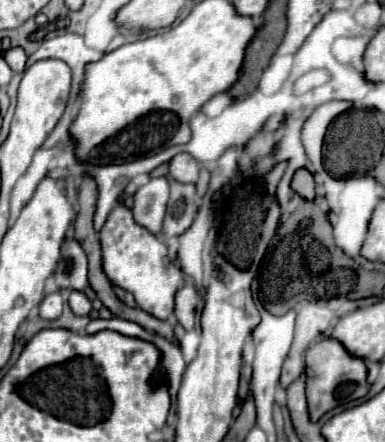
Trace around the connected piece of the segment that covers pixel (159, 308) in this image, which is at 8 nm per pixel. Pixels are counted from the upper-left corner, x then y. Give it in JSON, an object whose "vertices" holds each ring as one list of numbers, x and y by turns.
{"vertices":[[117,205,103,229,101,229,101,249,103,249,103,269,107,277,121,289,129,291,139,309,147,311,157,319,167,319,173,313,173,297,177,289,183,285,183,273,177,269,175,261,169,263,167,245,151,235,145,227,133,221,133,213,125,205]]}

